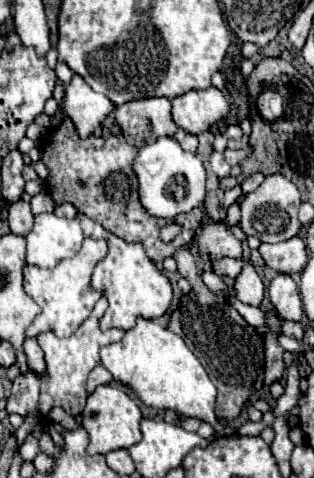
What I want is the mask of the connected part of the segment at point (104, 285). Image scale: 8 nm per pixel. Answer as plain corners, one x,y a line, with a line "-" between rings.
78,213
76,219
82,225
84,235
104,237
108,241
108,255
96,265
94,275
92,275
92,287
96,291
102,291
110,303
108,311
100,319
100,327
104,327
104,329
118,327
118,329
128,331
136,325
138,317
144,317
144,319
162,317
172,303
172,285
170,285
168,277
146,255
142,243
126,243
124,239
112,235
110,231
106,231
104,227
100,227
98,223
94,223
92,219
88,219
82,213

